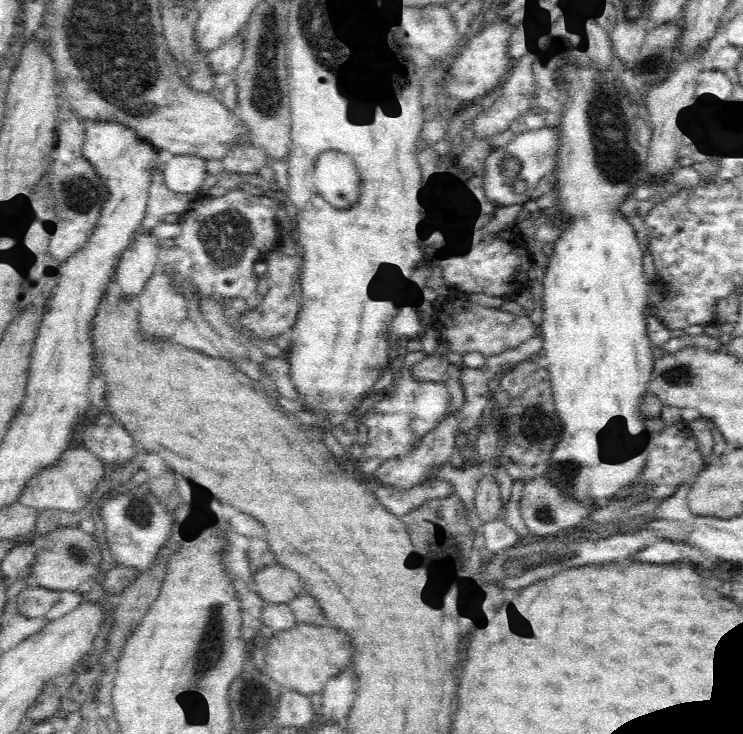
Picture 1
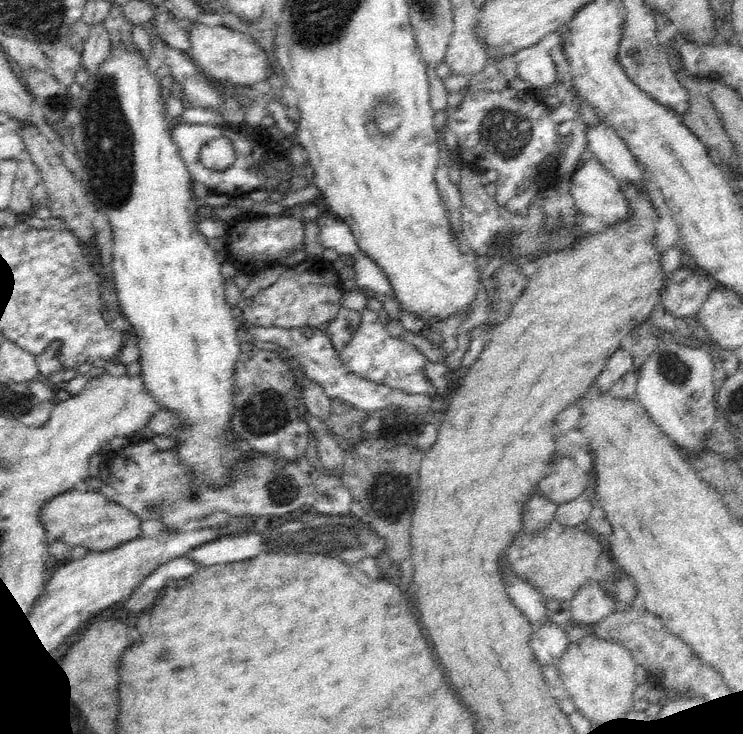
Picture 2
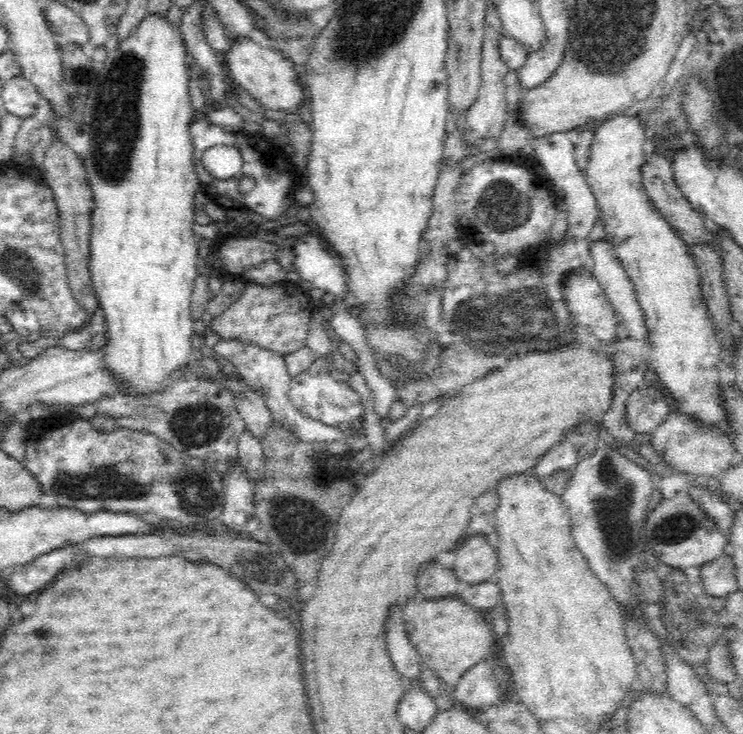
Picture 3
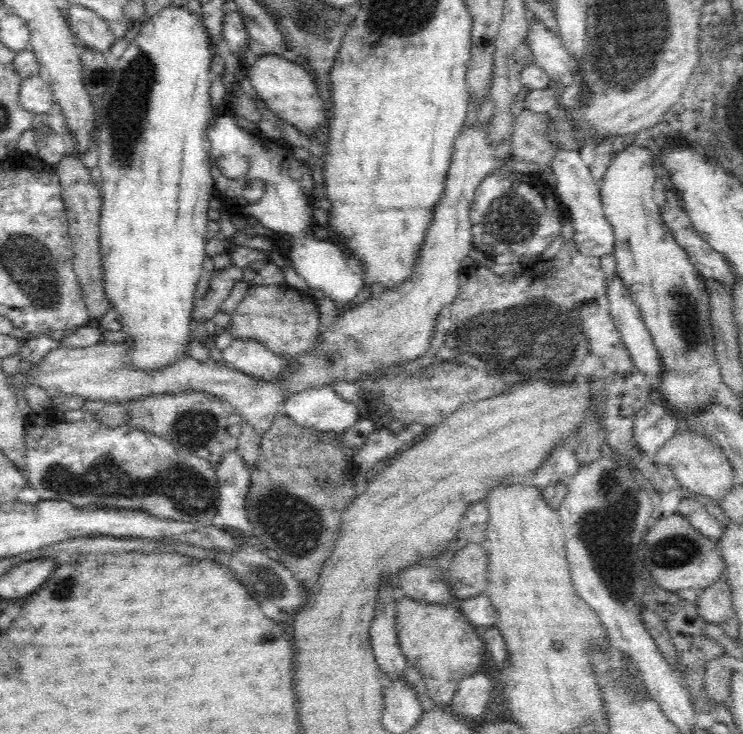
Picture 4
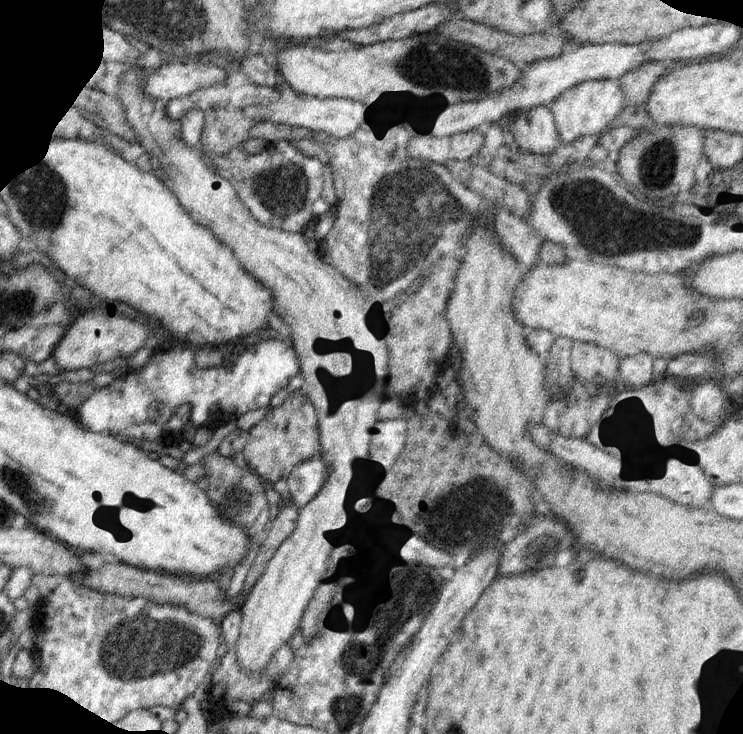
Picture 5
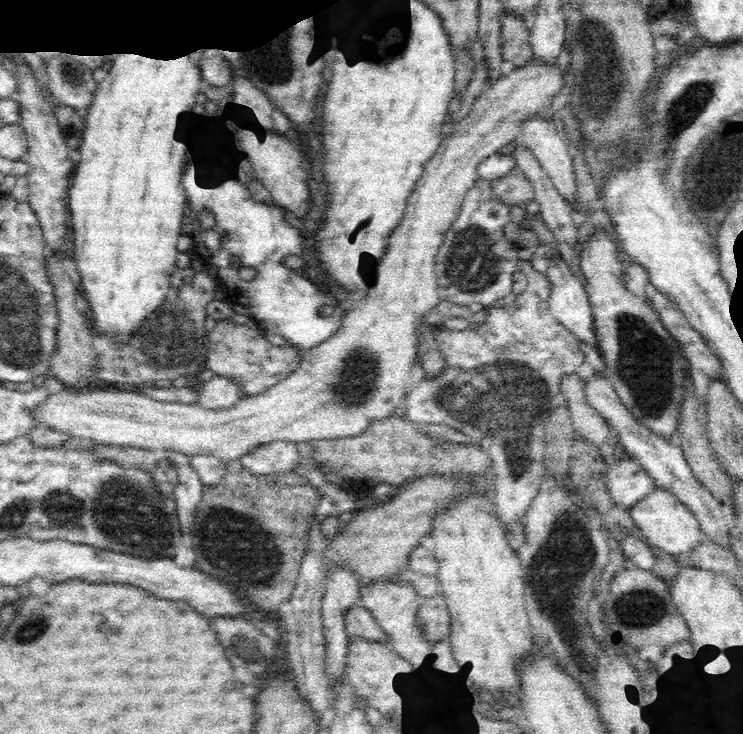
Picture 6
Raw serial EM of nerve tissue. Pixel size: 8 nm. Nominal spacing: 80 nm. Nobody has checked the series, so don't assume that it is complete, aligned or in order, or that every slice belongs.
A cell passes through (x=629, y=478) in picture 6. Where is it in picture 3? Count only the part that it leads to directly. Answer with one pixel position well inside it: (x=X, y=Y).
(x=645, y=410)

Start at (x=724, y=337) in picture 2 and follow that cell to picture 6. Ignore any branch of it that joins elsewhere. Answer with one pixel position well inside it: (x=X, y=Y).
(x=667, y=525)

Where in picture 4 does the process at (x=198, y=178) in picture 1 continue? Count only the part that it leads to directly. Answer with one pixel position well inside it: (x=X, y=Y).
(x=580, y=196)

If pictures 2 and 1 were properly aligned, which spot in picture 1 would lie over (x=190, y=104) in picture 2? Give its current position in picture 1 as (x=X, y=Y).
(x=520, y=110)

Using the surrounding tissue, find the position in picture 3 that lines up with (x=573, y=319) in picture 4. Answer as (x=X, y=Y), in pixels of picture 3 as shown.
(x=568, y=299)

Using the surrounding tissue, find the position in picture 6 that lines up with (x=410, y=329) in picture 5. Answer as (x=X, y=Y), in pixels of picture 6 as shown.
(x=392, y=440)

